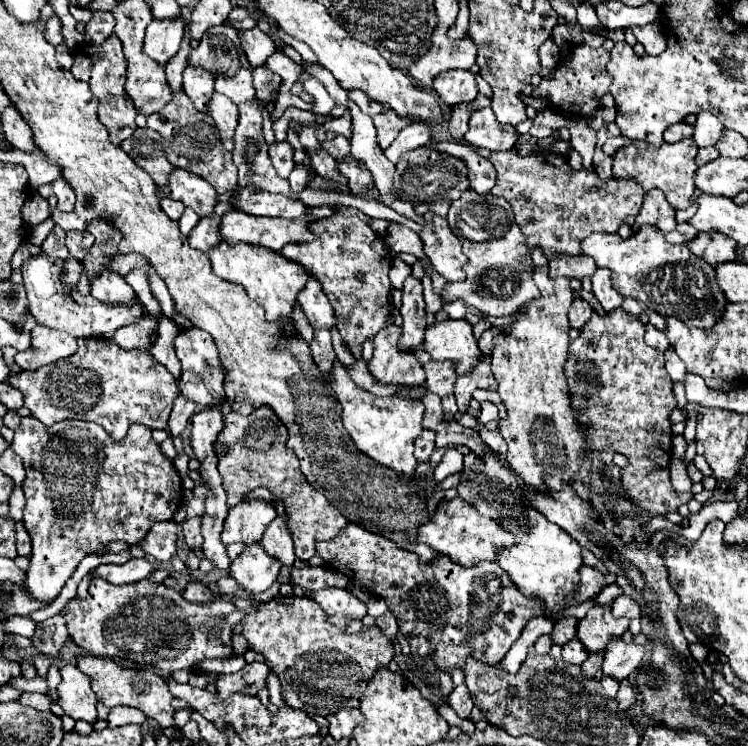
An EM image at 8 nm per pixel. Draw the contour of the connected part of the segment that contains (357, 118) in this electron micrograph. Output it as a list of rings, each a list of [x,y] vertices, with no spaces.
[[[350,102],[348,104],[348,112],[352,118],[352,138],[350,138],[350,154],[356,162],[362,162],[366,166],[366,170],[370,170],[376,188],[380,190],[380,196],[386,204],[390,204],[390,208],[394,208],[398,214],[412,218],[418,224],[424,224],[424,218],[418,216],[414,212],[412,202],[402,200],[400,196],[396,196],[392,190],[392,178],[394,178],[394,164],[384,156],[384,150],[378,146],[376,142],[376,128],[372,124],[372,118],[362,114],[360,108]]]

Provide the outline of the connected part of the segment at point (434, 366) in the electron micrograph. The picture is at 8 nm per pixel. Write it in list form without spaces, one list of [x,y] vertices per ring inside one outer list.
[[[426,362],[426,388],[442,398],[442,408],[446,414],[456,414],[456,398],[454,398],[454,382],[456,382],[456,366],[454,362]]]

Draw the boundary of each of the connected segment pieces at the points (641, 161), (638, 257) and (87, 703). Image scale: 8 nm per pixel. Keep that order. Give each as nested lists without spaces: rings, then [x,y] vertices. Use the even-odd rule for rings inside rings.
[[[684,138],[680,142],[668,144],[664,142],[662,146],[650,146],[650,144],[640,144],[634,142],[622,150],[618,150],[614,154],[614,176],[622,178],[622,176],[632,176],[638,180],[638,184],[648,192],[652,188],[660,188],[666,196],[666,200],[674,206],[674,208],[688,208],[690,206],[690,198],[696,190],[694,186],[694,174],[698,170],[694,158],[696,158],[698,148],[694,146],[692,138]]]
[[[640,226],[630,238],[596,232],[584,242],[584,254],[596,260],[598,268],[612,270],[612,284],[624,298],[634,298],[662,316],[674,316],[686,326],[714,328],[726,310],[726,296],[716,282],[716,270],[696,258],[686,244],[668,244],[656,226]]]
[[[66,664],[64,668],[60,668],[62,674],[62,682],[58,686],[58,694],[60,694],[60,706],[64,710],[64,714],[68,714],[74,720],[86,720],[90,724],[94,724],[96,718],[96,696],[90,690],[90,682],[88,676],[80,674],[80,670],[76,670],[74,664]]]

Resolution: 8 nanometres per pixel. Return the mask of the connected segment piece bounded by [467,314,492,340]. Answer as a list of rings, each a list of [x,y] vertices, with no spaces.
[[[468,314],[467,321],[472,324],[472,331],[476,340],[480,338],[480,334],[492,327],[488,320],[480,318],[480,316],[472,316],[472,314]]]

